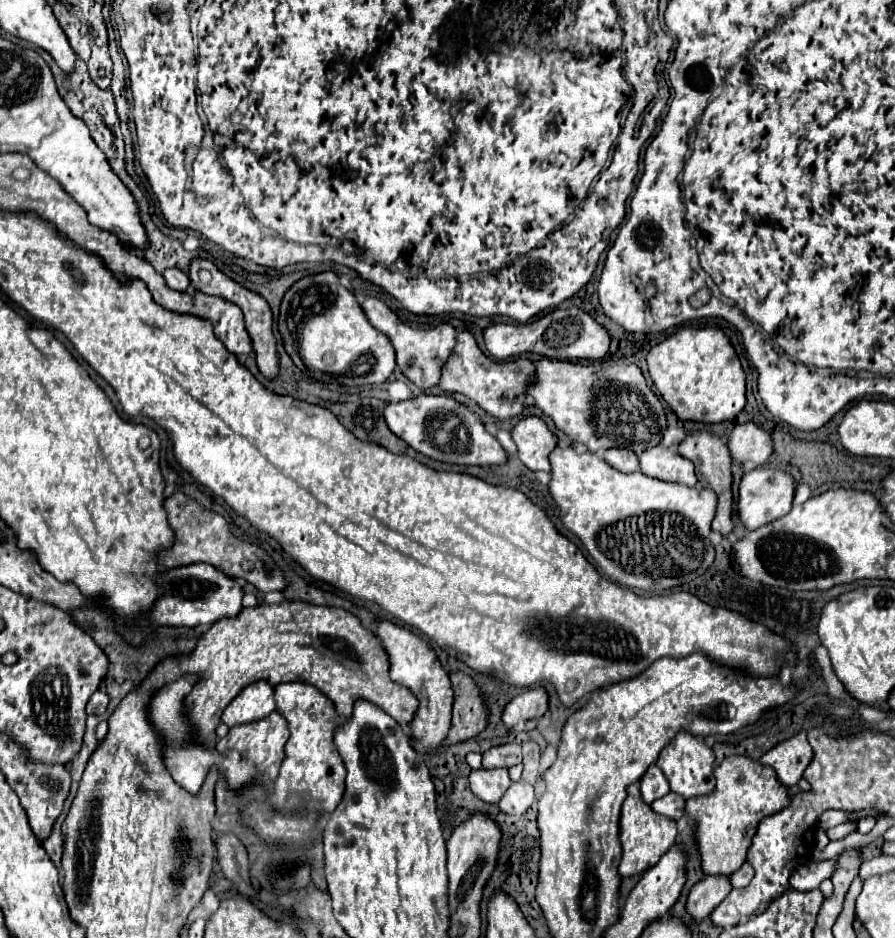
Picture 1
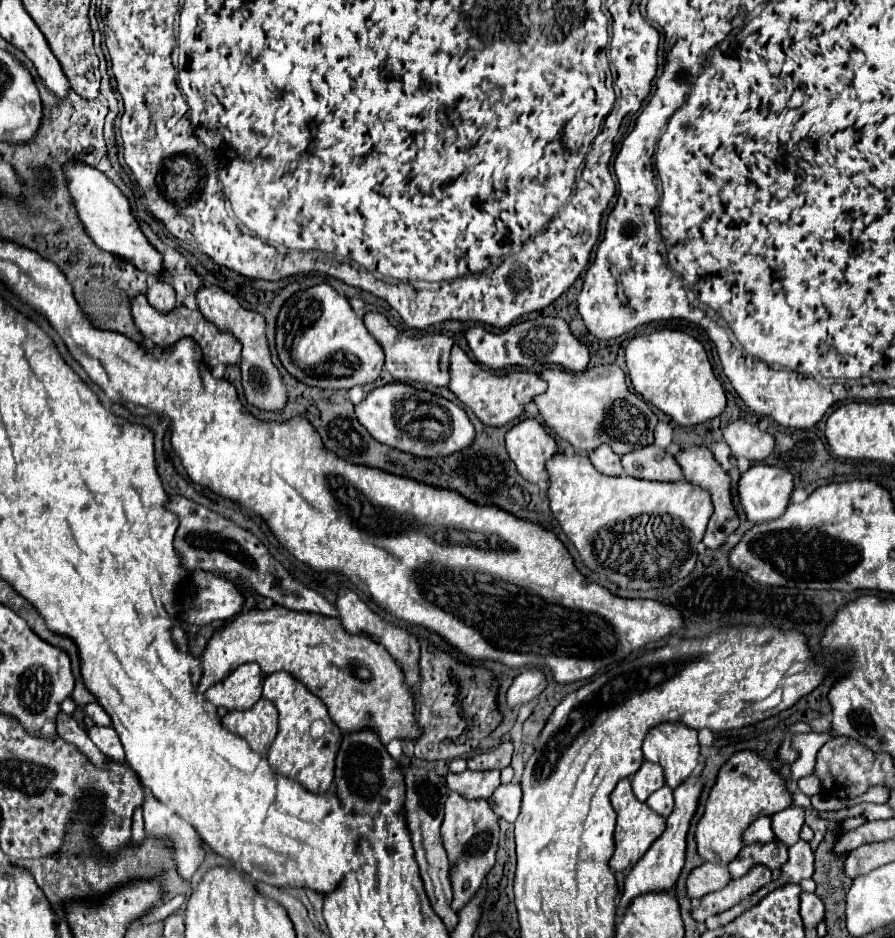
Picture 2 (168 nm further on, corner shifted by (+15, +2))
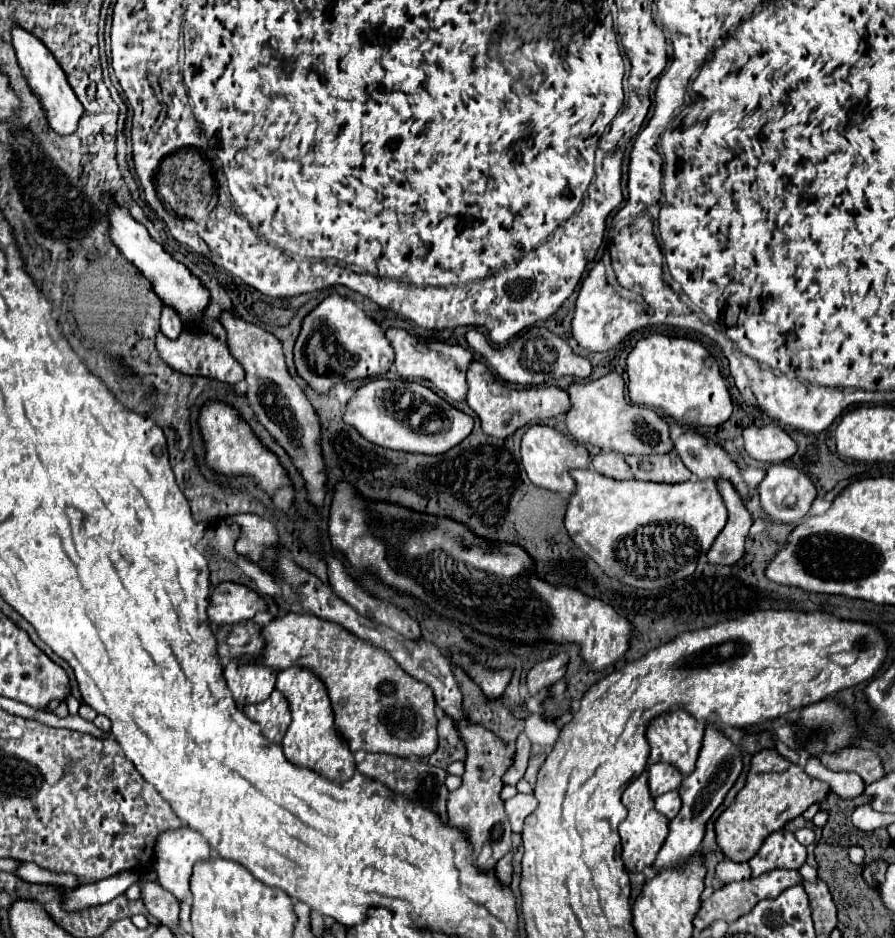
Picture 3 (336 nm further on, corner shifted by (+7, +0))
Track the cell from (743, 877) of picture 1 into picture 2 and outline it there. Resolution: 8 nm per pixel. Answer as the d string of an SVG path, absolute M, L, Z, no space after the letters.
M779 840L769 844L751 844L745 846L737 858L729 864L731 878L741 878L753 864L765 864L767 868L775 870L787 862L787 846Z

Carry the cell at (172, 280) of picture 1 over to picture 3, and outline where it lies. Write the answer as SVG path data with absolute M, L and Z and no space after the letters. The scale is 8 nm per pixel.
M165 306L163 312L161 312L161 332L163 332L169 340L173 340L173 338L177 338L177 336L181 334L181 330L183 330L181 318L177 316L177 312L175 312L173 308Z

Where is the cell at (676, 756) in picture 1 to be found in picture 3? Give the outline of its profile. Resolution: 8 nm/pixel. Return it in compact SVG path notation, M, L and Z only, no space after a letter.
M673 710L673 712L665 712L657 718L653 718L647 726L647 742L651 746L649 752L649 760L651 762L667 762L673 764L681 770L681 774L689 774L695 768L695 760L697 754L701 750L701 740L703 740L703 732L705 732L705 724L701 724L699 720L693 720L691 714L687 714L685 710Z

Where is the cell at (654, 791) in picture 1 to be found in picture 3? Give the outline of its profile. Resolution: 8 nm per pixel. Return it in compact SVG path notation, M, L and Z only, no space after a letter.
M653 764L649 768L649 788L655 798L669 790L679 788L681 780L683 780L683 774L671 764Z

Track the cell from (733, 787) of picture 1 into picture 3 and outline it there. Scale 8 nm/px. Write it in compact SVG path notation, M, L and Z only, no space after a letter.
M775 750L757 752L747 776L747 786L715 822L717 844L723 854L735 862L747 862L753 858L769 834L781 830L781 826L801 816L811 804L825 800L829 794L829 786L825 782L809 778L801 766L779 756Z

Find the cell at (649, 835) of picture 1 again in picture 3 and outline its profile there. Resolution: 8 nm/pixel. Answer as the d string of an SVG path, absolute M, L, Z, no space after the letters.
M643 772L639 778L635 778L627 786L627 790L623 792L623 804L629 810L629 814L619 824L621 858L623 858L627 872L643 872L643 868L647 868L655 862L655 856L661 850L661 846L667 838L667 832L669 832L669 820L655 810L655 802L649 792L649 784L647 784L647 772Z

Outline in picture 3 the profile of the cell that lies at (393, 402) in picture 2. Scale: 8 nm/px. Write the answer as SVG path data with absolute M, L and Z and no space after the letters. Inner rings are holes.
M377 378L377 380L369 380L363 386L359 386L353 396L347 402L345 414L343 414L343 422L353 426L357 432L361 432L365 436L365 440L383 446L383 448L391 448L391 450L401 450L401 452L421 452L421 454L445 454L445 450L451 450L453 446L457 446L461 440L465 440L469 436L469 432L473 430L473 418L463 414L461 410L453 408L451 404L447 404L445 400L441 400L437 394L429 392L429 388L421 386L421 384L409 384L409 382L389 382L385 378ZM397 386L403 386L407 390L411 390L413 394L419 394L423 400L427 400L427 404L439 408L437 418L443 422L433 422L427 424L427 430L411 430L407 420L401 418L399 414L395 414L395 410L387 408L385 404L385 396L389 390L395 390Z

